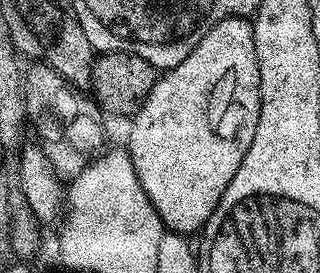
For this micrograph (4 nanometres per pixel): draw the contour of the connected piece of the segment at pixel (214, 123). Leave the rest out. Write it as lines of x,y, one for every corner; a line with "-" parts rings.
235,17
233,19
221,19
202,38
200,45
196,45
196,49
192,49
192,53
188,53
188,57
184,57
184,61
180,61
180,65
169,68
159,78
158,84
154,86
152,93
144,101
144,105
132,116
131,123
134,124
130,127
130,147
128,146
130,160
136,169
136,177
140,177
140,185
148,193
148,197
157,209
163,224
171,232
188,236
194,232
201,232
202,228
206,226
206,222
212,217
216,205
220,205
220,197
224,197
224,189
228,189
232,177
236,177
236,169
240,169
240,161
244,161
244,153
248,153
248,149
252,149
252,137
256,137
256,125
260,125
261,104
260,69
256,61
254,28
249,18

